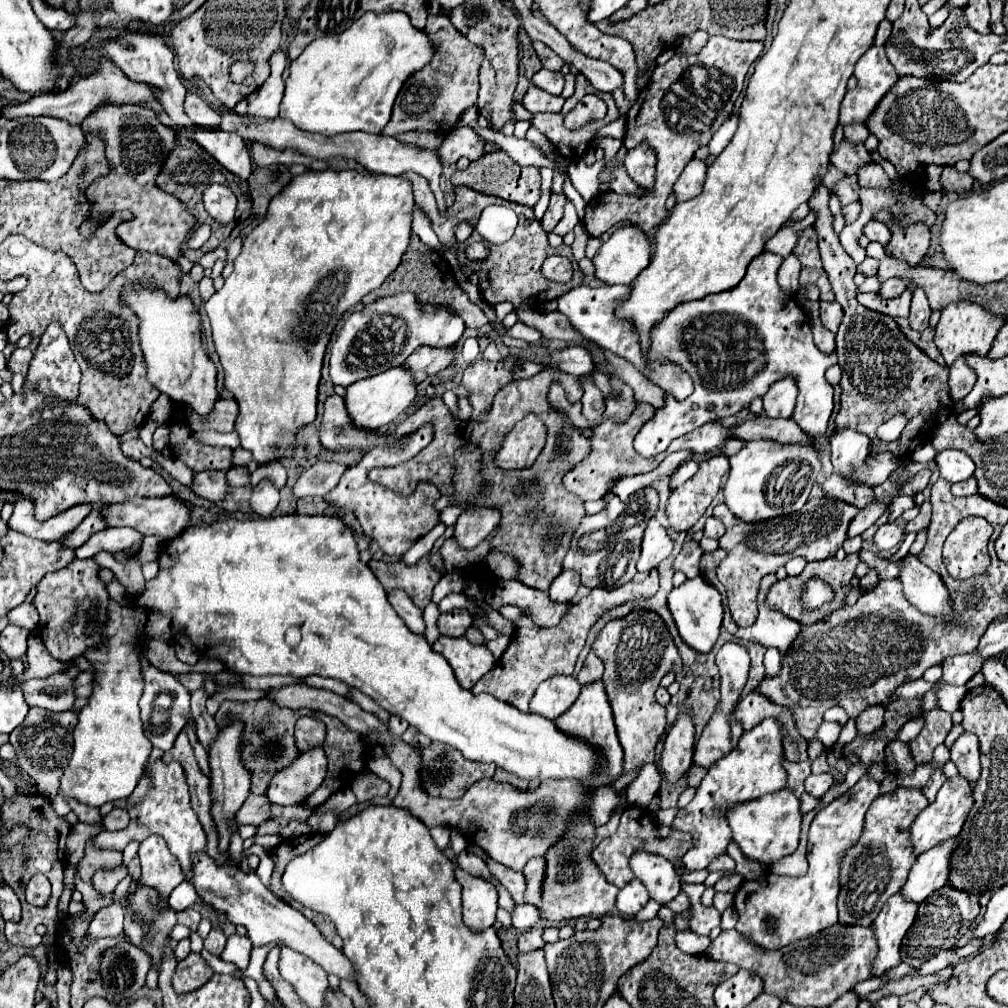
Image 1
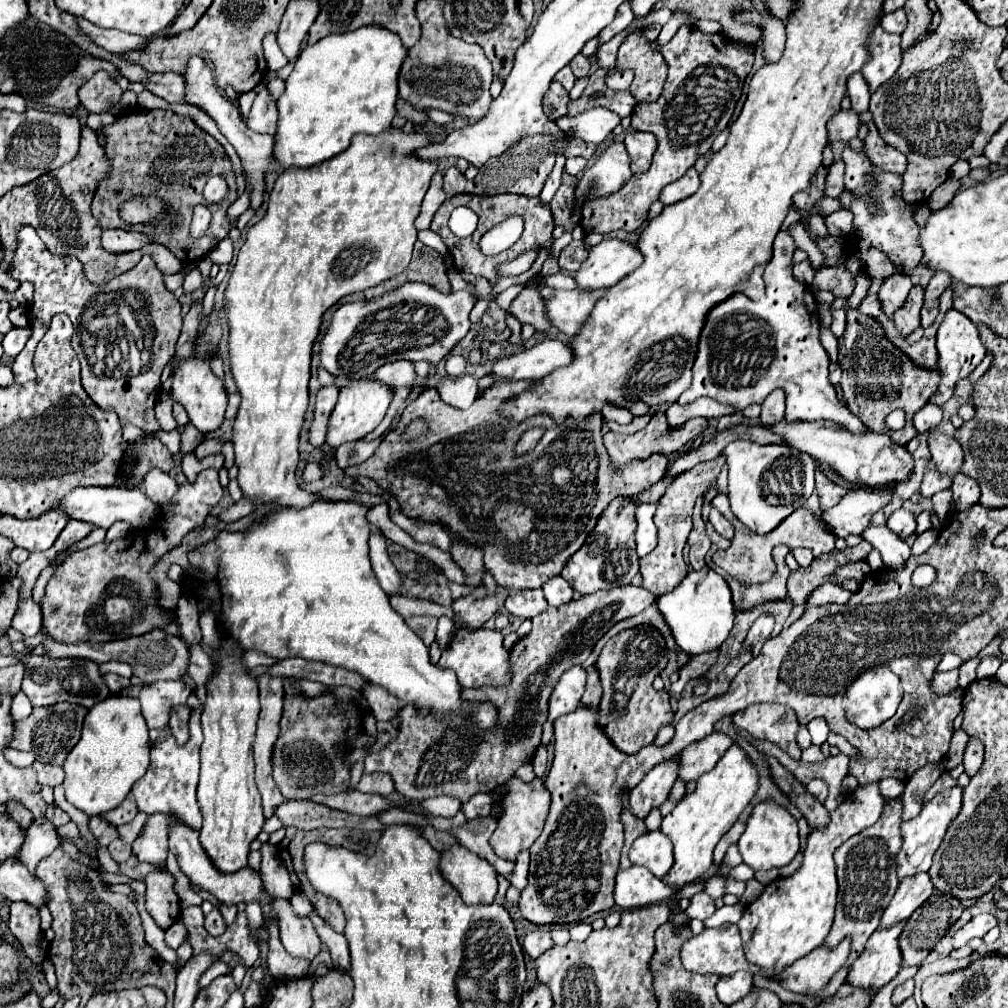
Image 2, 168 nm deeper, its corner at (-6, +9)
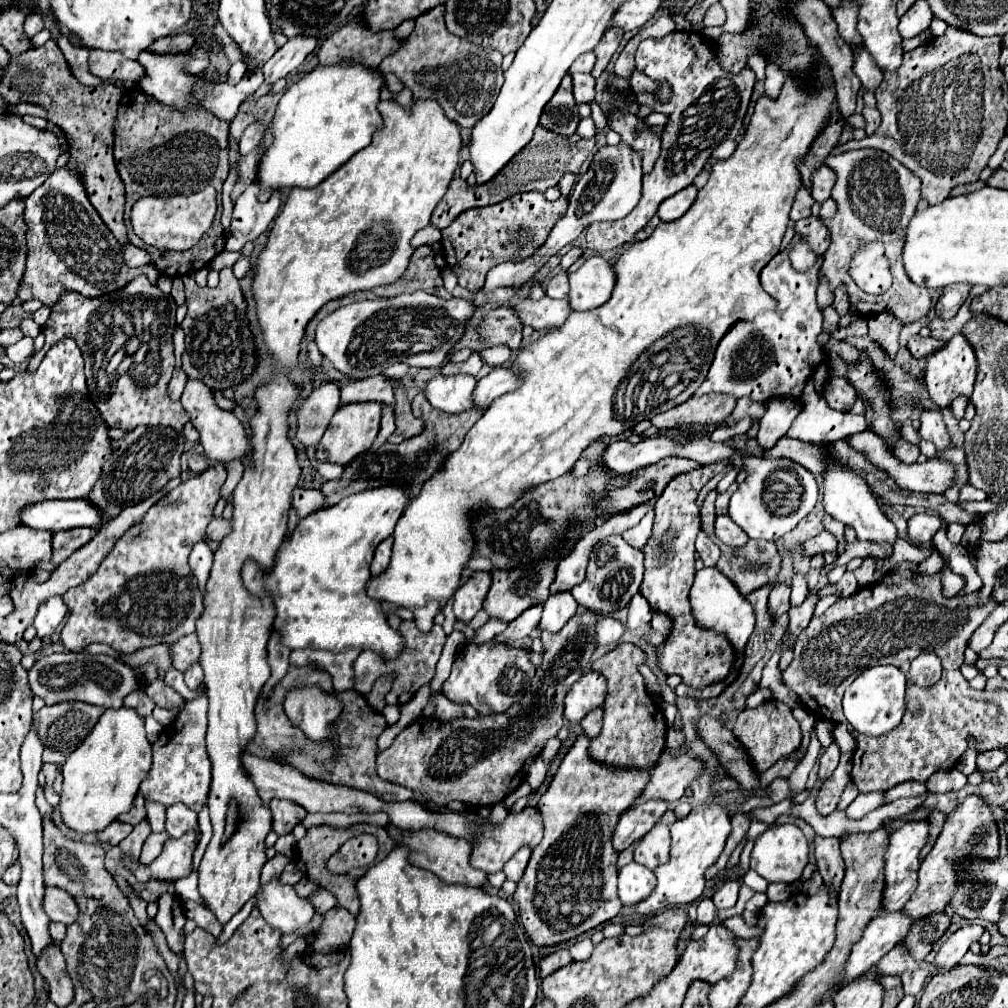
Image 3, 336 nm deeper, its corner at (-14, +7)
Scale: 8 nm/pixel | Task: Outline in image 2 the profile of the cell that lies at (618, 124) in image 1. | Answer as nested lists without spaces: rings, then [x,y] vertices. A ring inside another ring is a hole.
[[[605,107],[587,109],[577,117],[565,116],[557,121],[557,127],[565,131],[567,135],[579,137],[587,143],[599,145],[617,125],[621,123],[621,117]]]

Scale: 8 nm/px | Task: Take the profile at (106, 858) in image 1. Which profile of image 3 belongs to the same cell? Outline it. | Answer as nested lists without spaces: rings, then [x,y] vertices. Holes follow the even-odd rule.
[[[113,821],[113,823],[109,823],[103,831],[99,831],[97,833],[97,837],[99,837],[99,841],[103,841],[103,843],[109,843],[109,845],[119,845],[129,833],[131,833],[131,825],[127,825],[127,823],[121,823],[121,821]]]

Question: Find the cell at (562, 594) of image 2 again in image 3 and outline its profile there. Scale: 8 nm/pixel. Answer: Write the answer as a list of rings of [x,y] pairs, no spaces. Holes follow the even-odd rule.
[[[571,591],[553,593],[545,601],[545,609],[543,609],[543,617],[541,617],[539,627],[551,629],[555,633],[577,613],[577,609],[579,609],[579,605],[577,605],[575,597],[571,595]]]

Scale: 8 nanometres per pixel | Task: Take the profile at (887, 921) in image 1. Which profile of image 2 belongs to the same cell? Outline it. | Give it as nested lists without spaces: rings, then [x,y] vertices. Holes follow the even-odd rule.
[[[897,923],[889,929],[877,929],[865,945],[865,951],[851,965],[847,981],[853,987],[877,993],[887,985],[901,969],[899,935],[905,923]]]

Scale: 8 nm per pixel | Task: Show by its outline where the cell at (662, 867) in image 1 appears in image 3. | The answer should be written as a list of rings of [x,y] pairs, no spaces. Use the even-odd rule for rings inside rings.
[[[657,823],[635,847],[635,861],[649,869],[655,869],[669,861],[669,849],[671,849],[669,827]]]

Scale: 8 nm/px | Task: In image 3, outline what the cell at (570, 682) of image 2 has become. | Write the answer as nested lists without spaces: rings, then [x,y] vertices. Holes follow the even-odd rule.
[[[595,671],[585,673],[577,683],[573,683],[565,697],[565,719],[569,723],[579,723],[587,711],[603,705],[605,693],[607,687],[603,677]]]

